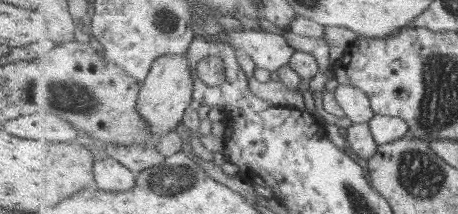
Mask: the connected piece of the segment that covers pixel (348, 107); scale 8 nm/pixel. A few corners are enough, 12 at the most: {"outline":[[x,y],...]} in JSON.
{"outline":[[338,83],[334,92],[352,123],[376,114],[361,88]]}

